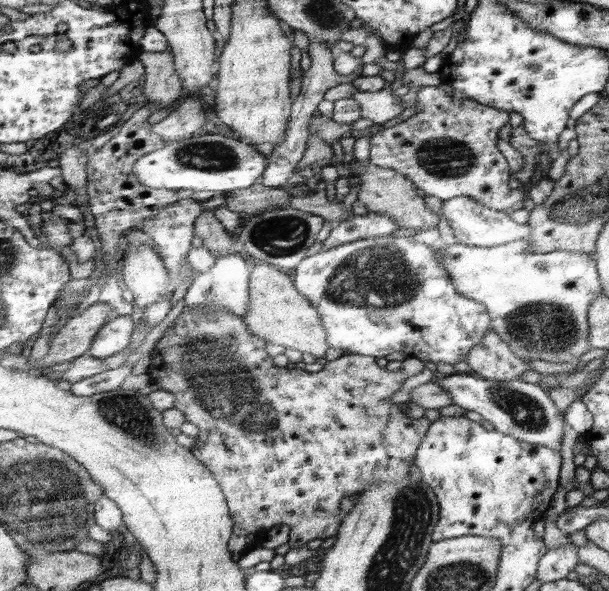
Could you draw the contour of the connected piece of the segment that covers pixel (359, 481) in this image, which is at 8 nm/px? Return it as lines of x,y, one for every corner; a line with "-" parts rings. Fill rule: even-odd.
186,306
174,321
174,326
168,327
162,338
154,348
156,362
151,364
150,374
153,376
154,385
164,388
178,397
174,407
185,414
186,422
190,422
199,429
198,438
190,449
208,470
212,471
219,485
227,496
227,506
230,508
231,517
234,519
234,532
230,540
230,549
233,553
243,553
250,547
259,544
267,531
276,525
286,525
291,528
291,548
306,547
314,538
326,539
339,532
340,526
340,502
344,498
354,499
364,487
368,487
374,480
388,480
388,483
400,483
405,476
409,476
412,470
412,459
415,459
419,445
426,438
430,420
428,418
408,418
398,404
392,404
392,394
396,394
404,380
410,376
416,376
424,370
424,361
419,358
406,357
401,362
400,370
391,371
381,368
374,357
344,353
338,359
324,361
323,369
319,372
306,372
302,365
295,368
276,368
272,358
266,354
266,344
263,338
258,338
247,329
247,325
231,312
225,312
223,308
189,308

